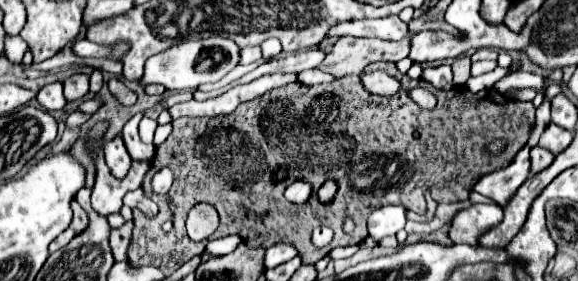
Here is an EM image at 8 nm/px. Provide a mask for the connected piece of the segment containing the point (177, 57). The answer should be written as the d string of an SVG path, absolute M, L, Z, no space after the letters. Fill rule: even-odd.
M214 35L210 39L200 39L200 41L182 41L180 45L174 45L154 57L150 57L146 61L146 71L144 71L144 77L142 77L142 83L144 85L150 85L150 83L160 83L164 85L166 89L174 89L174 91L180 91L180 89L194 89L198 85L204 85L204 83L214 83L214 81L220 81L226 73L230 73L236 65L240 63L240 47L232 41L232 39L226 39L226 37L220 37L220 35ZM212 47L220 47L222 49L222 55L226 57L220 65L216 65L212 71L204 71L200 69L198 61L202 63L204 55L208 55L208 51Z

